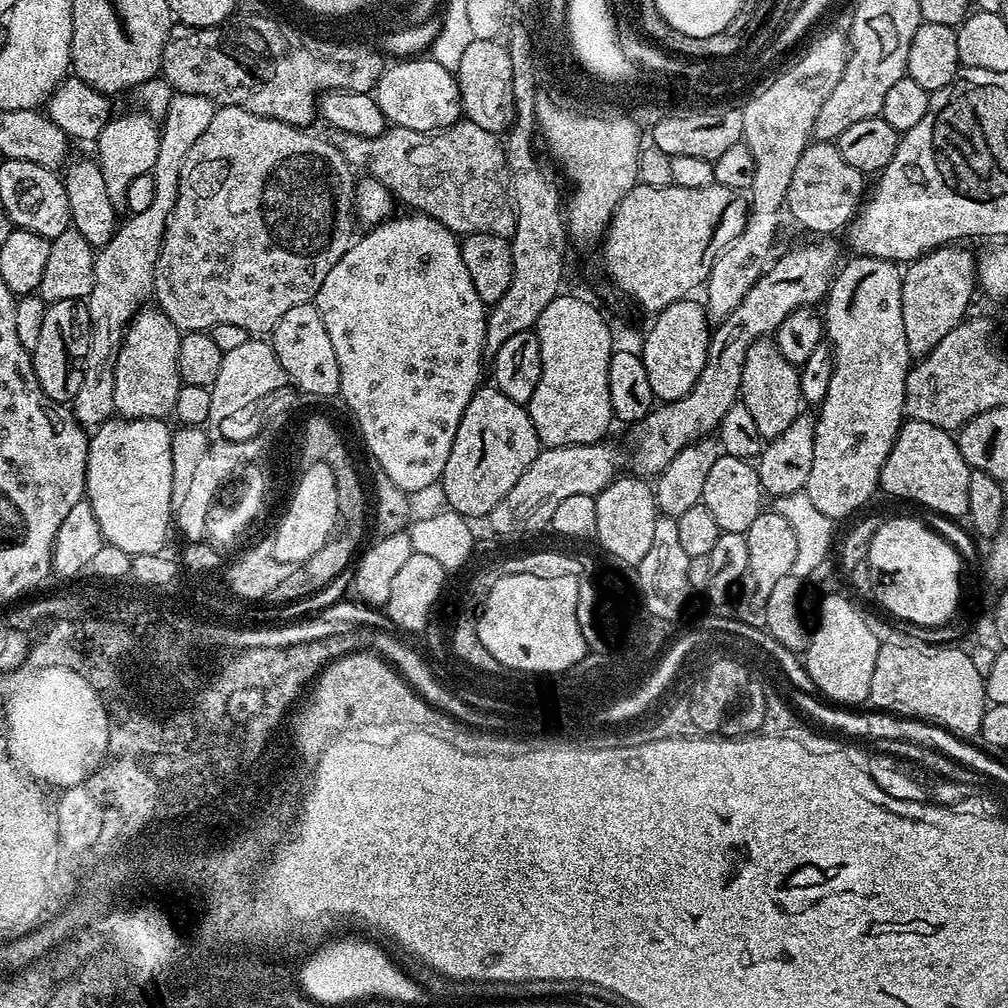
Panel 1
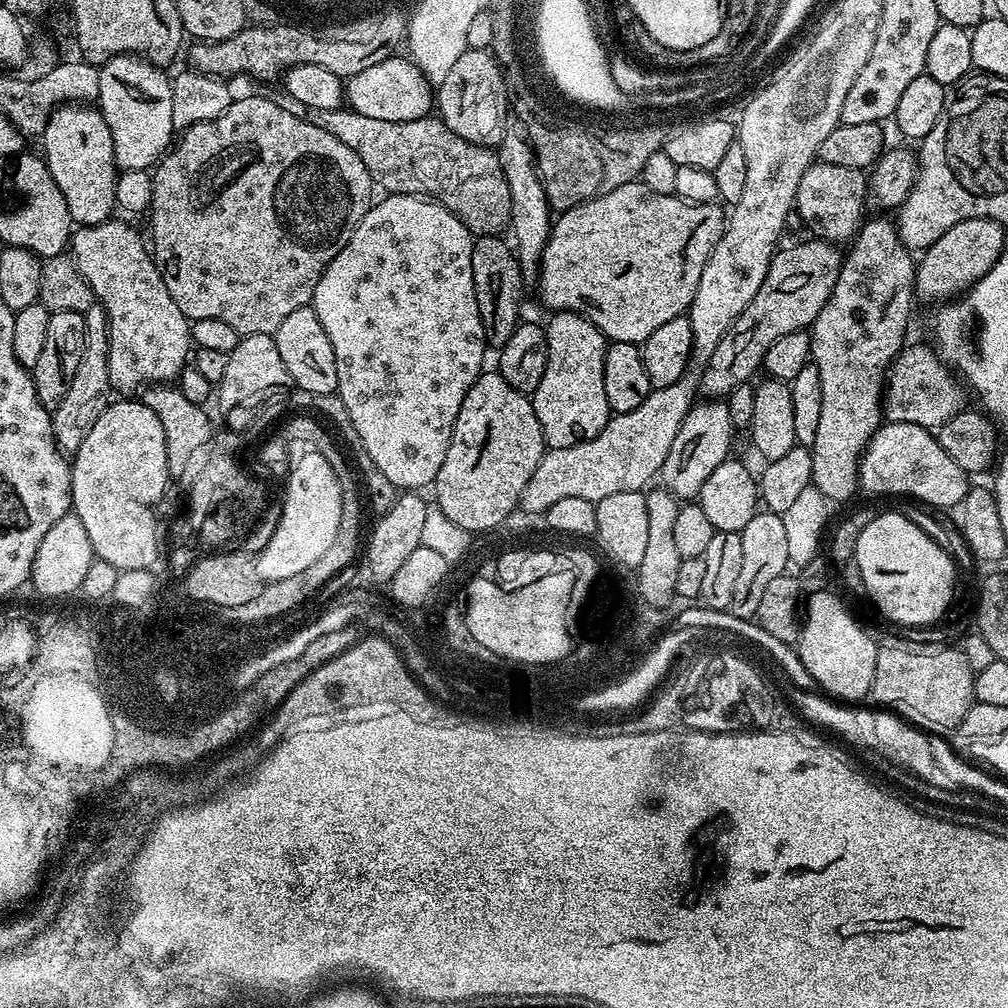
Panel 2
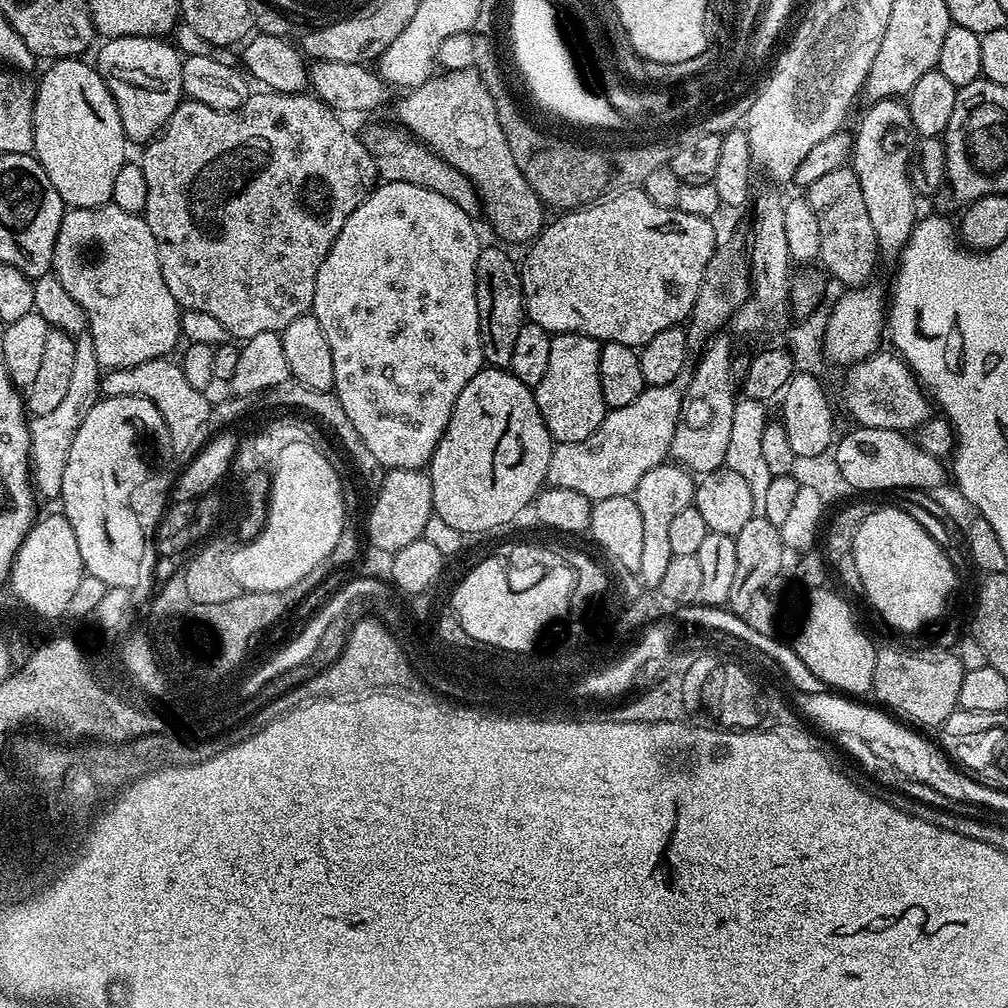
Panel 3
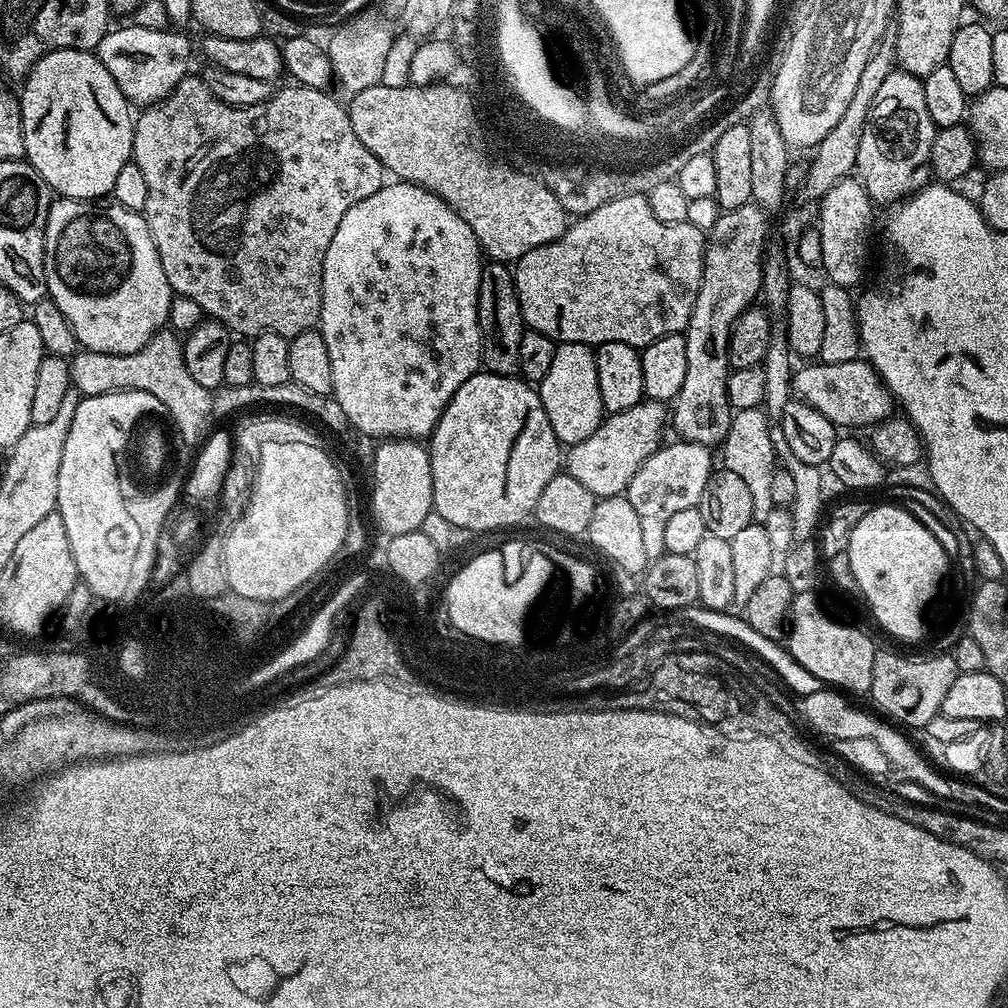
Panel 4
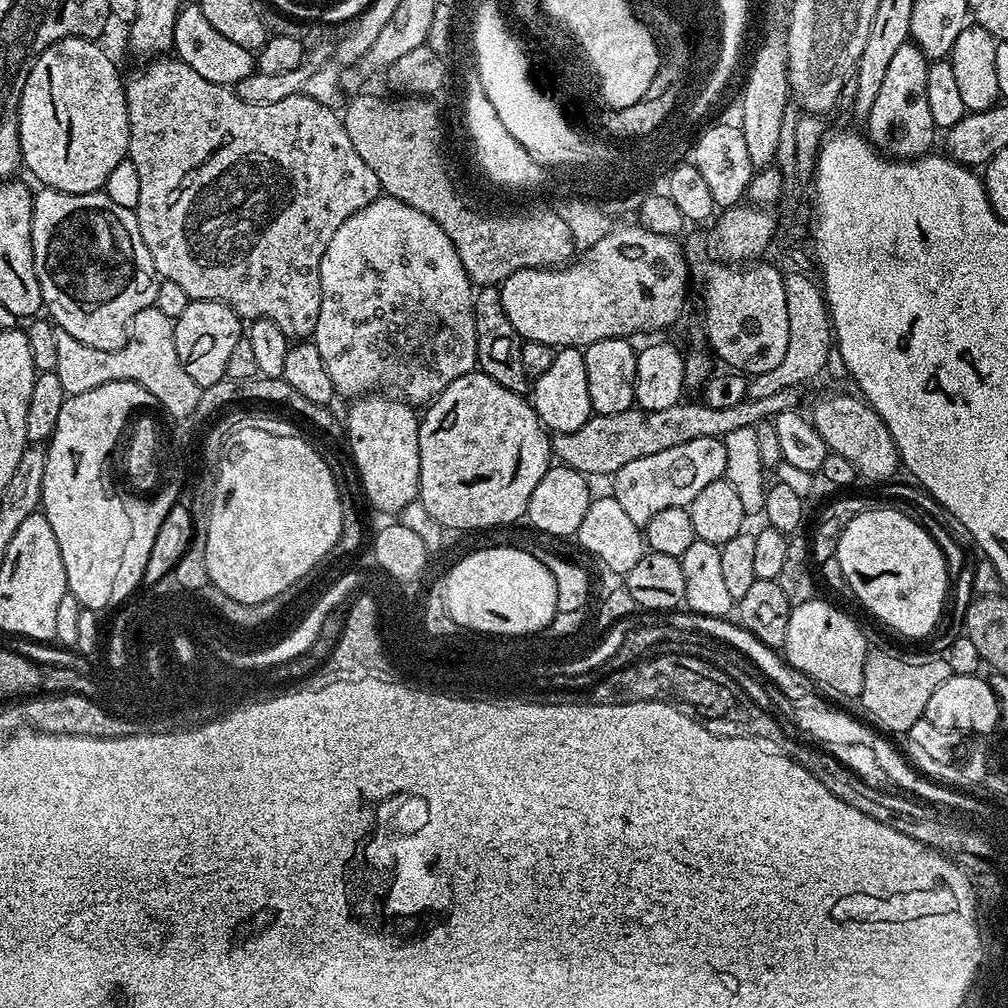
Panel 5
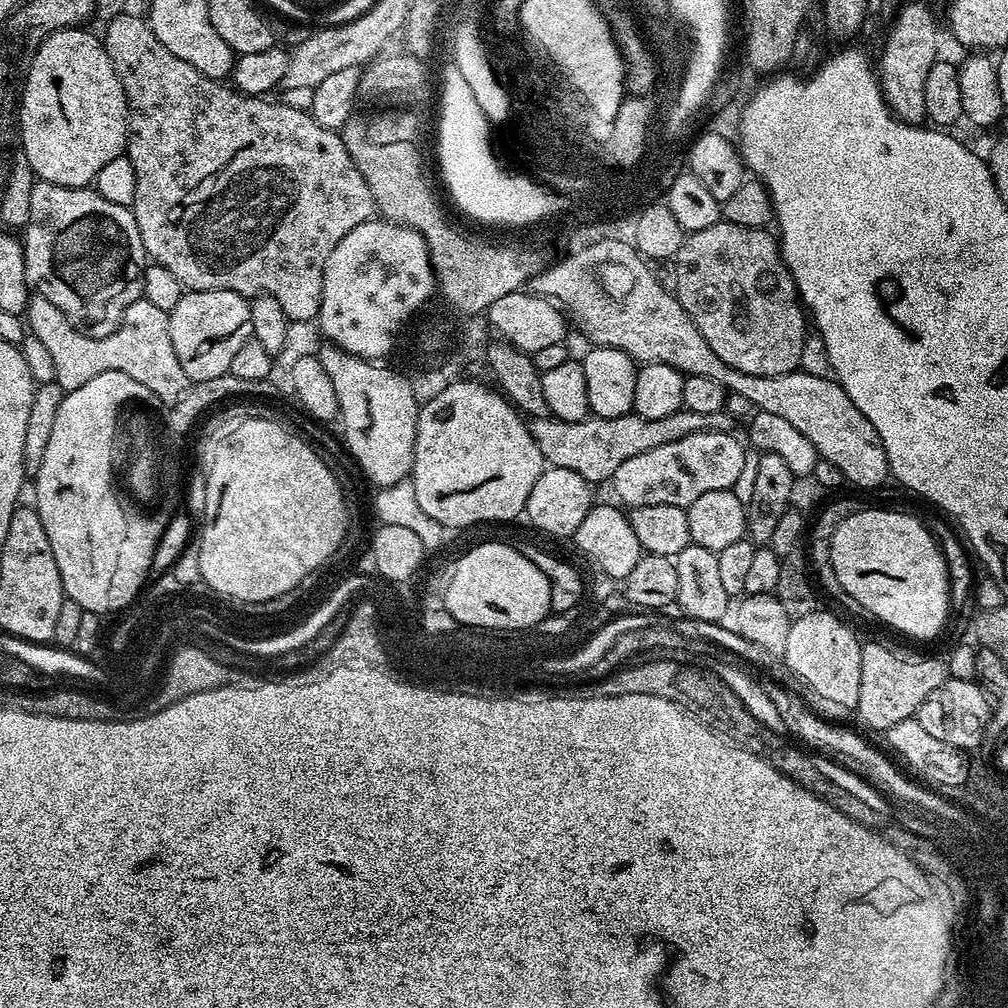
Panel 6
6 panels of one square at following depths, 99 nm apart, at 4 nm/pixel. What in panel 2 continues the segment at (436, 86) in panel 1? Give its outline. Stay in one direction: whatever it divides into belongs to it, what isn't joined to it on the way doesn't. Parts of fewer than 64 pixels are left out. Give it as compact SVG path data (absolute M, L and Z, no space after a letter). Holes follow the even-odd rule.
M400 54L387 56L378 66L366 66L366 70L347 77L347 107L360 115L387 122L410 122L429 115L434 108L434 85L411 59L403 58Z

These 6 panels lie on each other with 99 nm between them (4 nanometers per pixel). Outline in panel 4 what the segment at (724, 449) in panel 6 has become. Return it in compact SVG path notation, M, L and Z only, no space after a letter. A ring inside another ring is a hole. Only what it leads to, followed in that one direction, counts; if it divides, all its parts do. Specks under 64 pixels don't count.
M677 442L665 443L657 448L656 453L642 466L638 466L636 473L628 483L627 497L630 506L634 506L634 514L638 514L638 523L642 526L642 543L649 561L663 556L663 530L666 521L678 510L690 510L697 507L702 498L702 490L706 490L706 482L714 471L710 448L706 445Z

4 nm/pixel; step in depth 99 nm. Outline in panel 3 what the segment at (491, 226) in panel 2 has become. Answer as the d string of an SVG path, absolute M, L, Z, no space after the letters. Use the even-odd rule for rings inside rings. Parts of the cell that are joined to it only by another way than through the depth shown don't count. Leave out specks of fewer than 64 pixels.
M372 126L362 134L364 145L372 154L379 179L385 183L396 181L426 186L436 193L442 194L443 197L450 198L456 205L461 206L468 215L477 215L482 205L474 183L466 179L456 168L446 163L428 145L418 141L407 129L396 128Z

